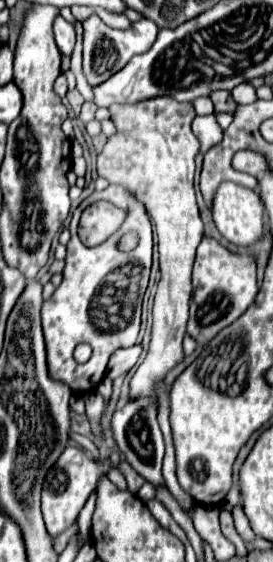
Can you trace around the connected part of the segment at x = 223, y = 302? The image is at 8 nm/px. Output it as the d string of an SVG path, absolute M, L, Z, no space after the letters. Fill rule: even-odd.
M205 236L197 248L193 266L193 298L187 332L203 346L225 326L235 322L257 296L257 258L251 254L233 254L215 238Z

